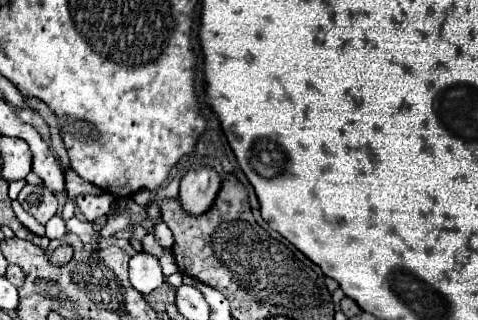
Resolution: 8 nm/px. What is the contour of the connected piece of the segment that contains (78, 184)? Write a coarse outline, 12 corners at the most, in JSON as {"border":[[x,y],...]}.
{"border":[[65,168],[67,196],[79,194],[99,196],[101,190],[85,182],[77,172]]}

